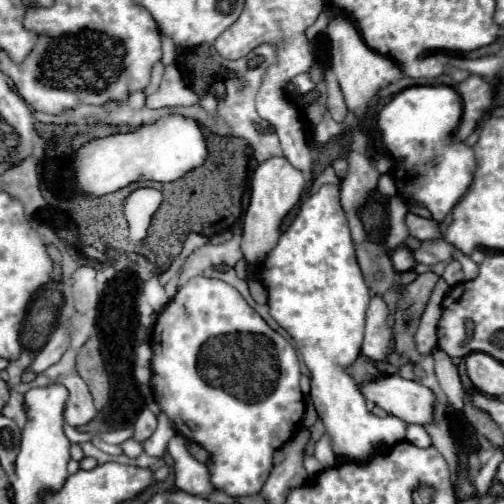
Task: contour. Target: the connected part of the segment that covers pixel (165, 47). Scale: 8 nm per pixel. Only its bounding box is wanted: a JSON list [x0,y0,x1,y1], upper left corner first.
[161,37,178,66]

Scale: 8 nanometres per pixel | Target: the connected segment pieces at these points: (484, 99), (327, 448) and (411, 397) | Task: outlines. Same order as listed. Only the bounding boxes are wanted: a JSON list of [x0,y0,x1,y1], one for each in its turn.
[[454,76,494,142],[314,436,336,468],[360,374,434,424]]

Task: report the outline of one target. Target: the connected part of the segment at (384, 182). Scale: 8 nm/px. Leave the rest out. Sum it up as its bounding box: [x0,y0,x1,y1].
[378,174,398,196]

